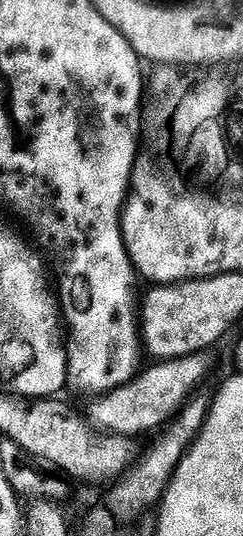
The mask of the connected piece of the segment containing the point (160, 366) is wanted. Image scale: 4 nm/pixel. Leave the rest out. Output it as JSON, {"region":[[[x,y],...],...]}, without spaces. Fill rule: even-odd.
{"region":[[[206,350],[184,359],[153,362],[149,371],[141,370],[125,387],[103,396],[97,402],[100,403],[96,407],[97,417],[109,427],[109,432],[117,431],[120,435],[144,435],[155,427],[163,428],[197,394],[196,386],[211,373],[212,354]]]}

